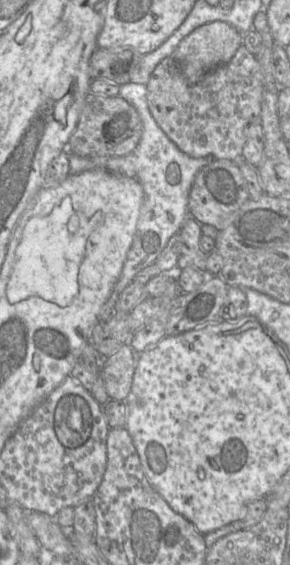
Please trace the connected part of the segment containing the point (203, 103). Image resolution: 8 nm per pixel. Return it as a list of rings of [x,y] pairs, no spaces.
[[[244,45],[236,50],[229,62],[212,69],[197,83],[190,83],[185,78],[173,56],[165,58],[155,67],[146,87],[148,108],[152,117],[181,152],[193,158],[212,156],[216,160],[242,160],[245,129],[254,120],[261,120],[264,90],[264,77],[258,59]]]

